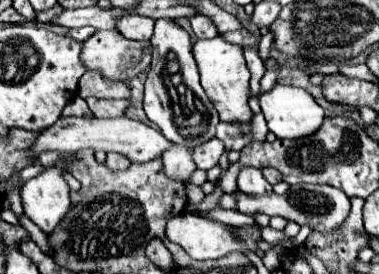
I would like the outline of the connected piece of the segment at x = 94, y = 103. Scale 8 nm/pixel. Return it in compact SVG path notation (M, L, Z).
M90 97L86 101L88 101L88 107L94 113L94 117L118 117L118 115L124 115L124 109L128 107L128 99Z

